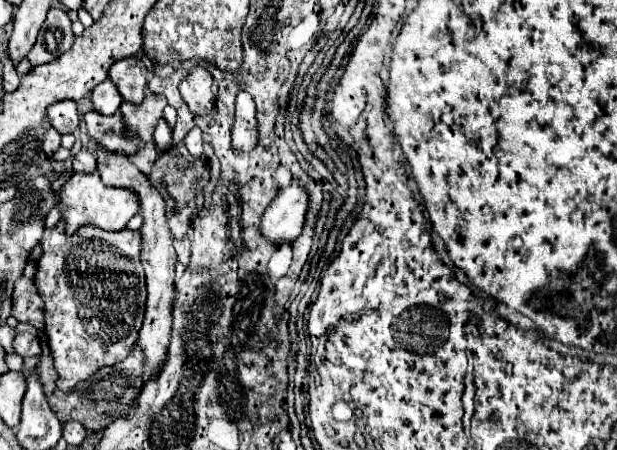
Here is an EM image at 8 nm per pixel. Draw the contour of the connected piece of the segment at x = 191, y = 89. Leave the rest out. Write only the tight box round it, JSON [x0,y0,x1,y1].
[178,67,214,115]

